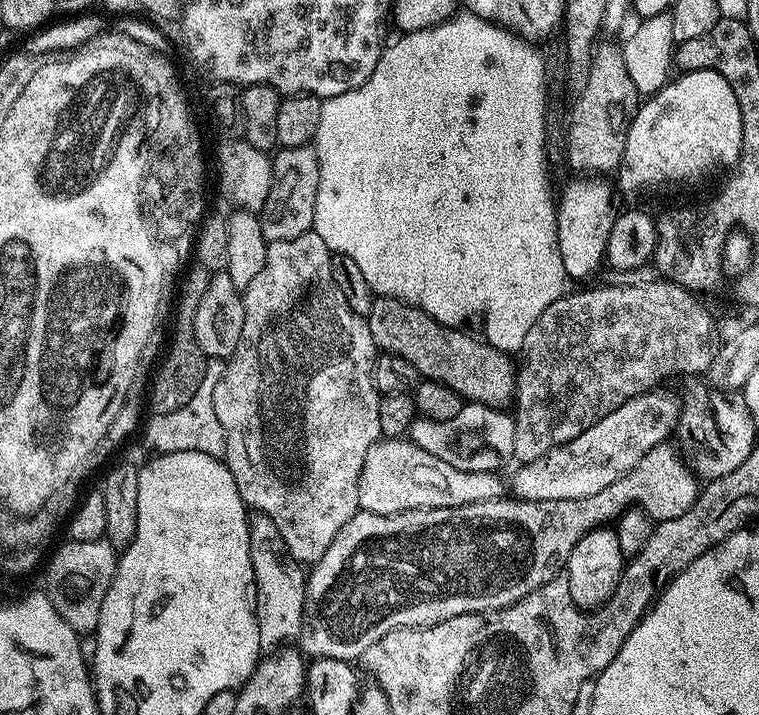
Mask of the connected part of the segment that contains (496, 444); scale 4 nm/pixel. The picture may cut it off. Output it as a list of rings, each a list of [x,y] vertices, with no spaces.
[[[465,402],[462,411],[447,422],[434,422],[418,418],[410,426],[407,439],[426,454],[437,456],[442,462],[450,462],[458,470],[467,472],[499,473],[506,458],[514,450],[514,419],[507,411],[485,404]]]

